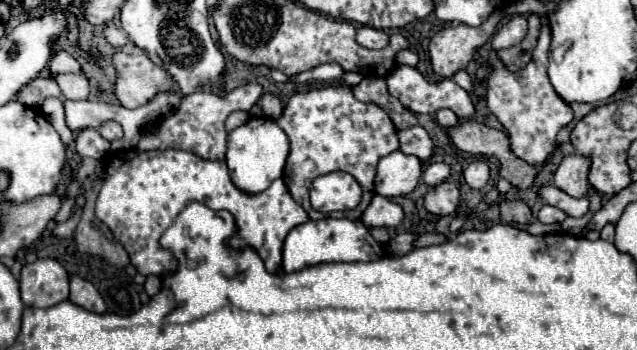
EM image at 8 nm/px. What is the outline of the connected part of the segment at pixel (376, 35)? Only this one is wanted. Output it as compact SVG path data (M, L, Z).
M360 26L356 30L356 42L364 48L384 48L388 44L388 34L370 26Z

